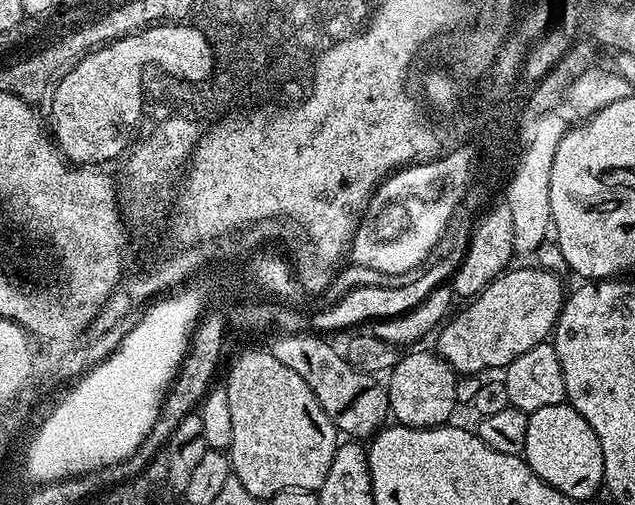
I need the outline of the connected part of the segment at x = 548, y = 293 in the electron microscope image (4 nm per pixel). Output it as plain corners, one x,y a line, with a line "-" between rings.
532,266
516,269
509,268
497,276
481,294
477,294
465,305
468,306
465,310
457,309
439,327
440,339
437,340
435,349
440,357
455,368
457,375
480,376
483,375
483,370
499,371
506,368
518,356
522,356
522,352
530,352
530,348
545,341
555,331
556,320
560,317
566,297
566,289
564,290
563,284
560,283
559,276
551,274
548,270
535,270

